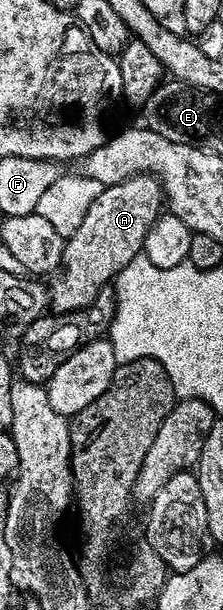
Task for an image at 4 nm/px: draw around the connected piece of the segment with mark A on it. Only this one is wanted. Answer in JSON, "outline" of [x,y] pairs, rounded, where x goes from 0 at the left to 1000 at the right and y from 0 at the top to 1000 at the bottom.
{"outline":[[[601,285],[525,302],[457,307],[354,377],[291,395],[274,436],[247,448],[256,461],[211,479],[233,510],[305,515],[395,505],[529,446],[547,446],[610,420],[637,418],[664,379],[726,348],[731,303],[700,287]]]}

